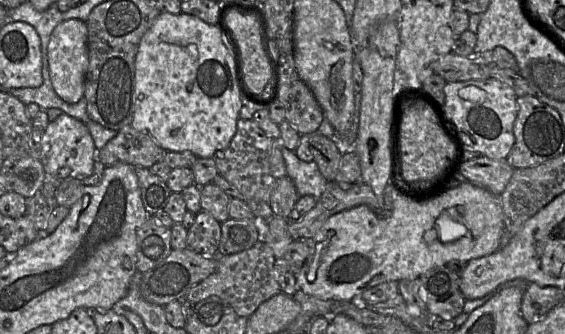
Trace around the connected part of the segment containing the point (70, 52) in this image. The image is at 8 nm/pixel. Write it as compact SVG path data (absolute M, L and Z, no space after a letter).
M68 19L54 28L49 40L47 59L50 80L56 94L67 103L76 103L84 96L84 81L89 63L87 33L85 21Z

